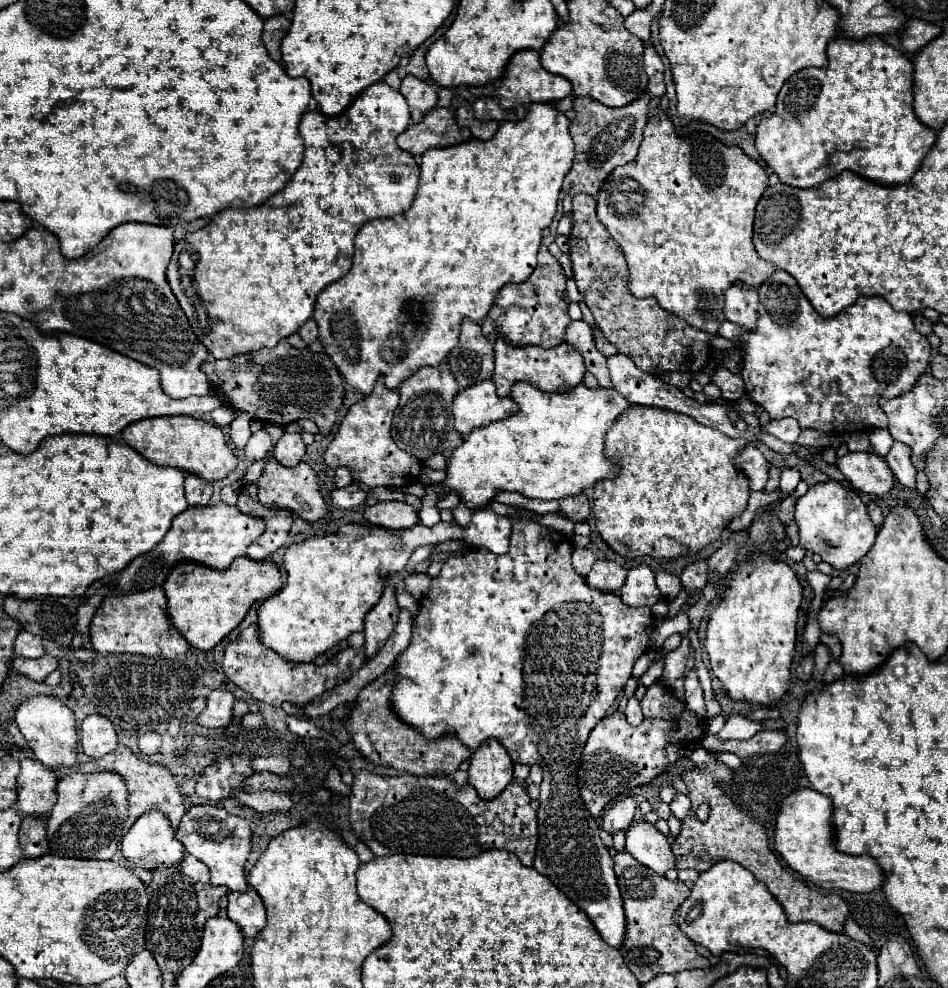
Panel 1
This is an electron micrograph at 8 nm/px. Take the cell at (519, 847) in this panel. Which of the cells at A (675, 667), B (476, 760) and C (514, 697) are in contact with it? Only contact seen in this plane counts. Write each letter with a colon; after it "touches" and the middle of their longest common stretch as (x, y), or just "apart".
A: apart
B: touches (488, 799)
C: touches (537, 838)

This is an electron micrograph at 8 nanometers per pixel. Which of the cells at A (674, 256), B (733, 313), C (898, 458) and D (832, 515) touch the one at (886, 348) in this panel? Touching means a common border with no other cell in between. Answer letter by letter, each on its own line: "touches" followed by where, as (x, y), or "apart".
A: touches (767, 279)
B: touches (741, 326)
C: apart
D: apart

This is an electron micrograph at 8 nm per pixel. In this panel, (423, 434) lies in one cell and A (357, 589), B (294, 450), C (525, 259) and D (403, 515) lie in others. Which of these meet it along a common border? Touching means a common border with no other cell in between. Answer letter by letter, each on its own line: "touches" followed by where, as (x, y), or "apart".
A: apart
B: apart
C: touches (420, 368)
D: apart

